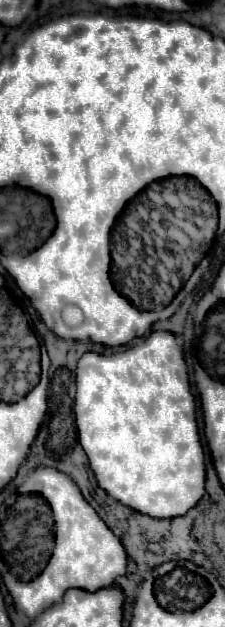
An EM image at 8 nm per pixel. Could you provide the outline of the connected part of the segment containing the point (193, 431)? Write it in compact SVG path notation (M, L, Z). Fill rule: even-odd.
M155 330L147 336L147 340L143 344L131 346L123 352L115 352L109 356L99 354L99 352L85 352L77 364L75 382L77 382L75 422L77 422L77 430L79 430L79 442L89 456L89 466L95 472L99 486L105 488L105 492L109 492L115 500L123 502L125 506L129 506L137 512L149 514L153 518L175 518L175 516L187 514L187 510L191 510L205 492L205 452L203 452L203 444L199 438L199 426L197 426L197 414L195 414L195 396L191 392L187 364L183 358L183 344L179 342L179 338L173 332Z

